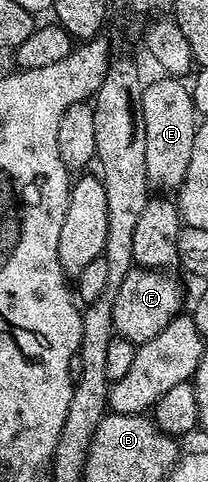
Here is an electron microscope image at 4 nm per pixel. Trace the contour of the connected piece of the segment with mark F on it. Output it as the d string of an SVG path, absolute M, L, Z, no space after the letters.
M133 266L126 277L122 277L118 297L114 297L114 332L119 338L139 345L150 341L150 337L158 337L158 333L184 310L184 287L172 273Z

